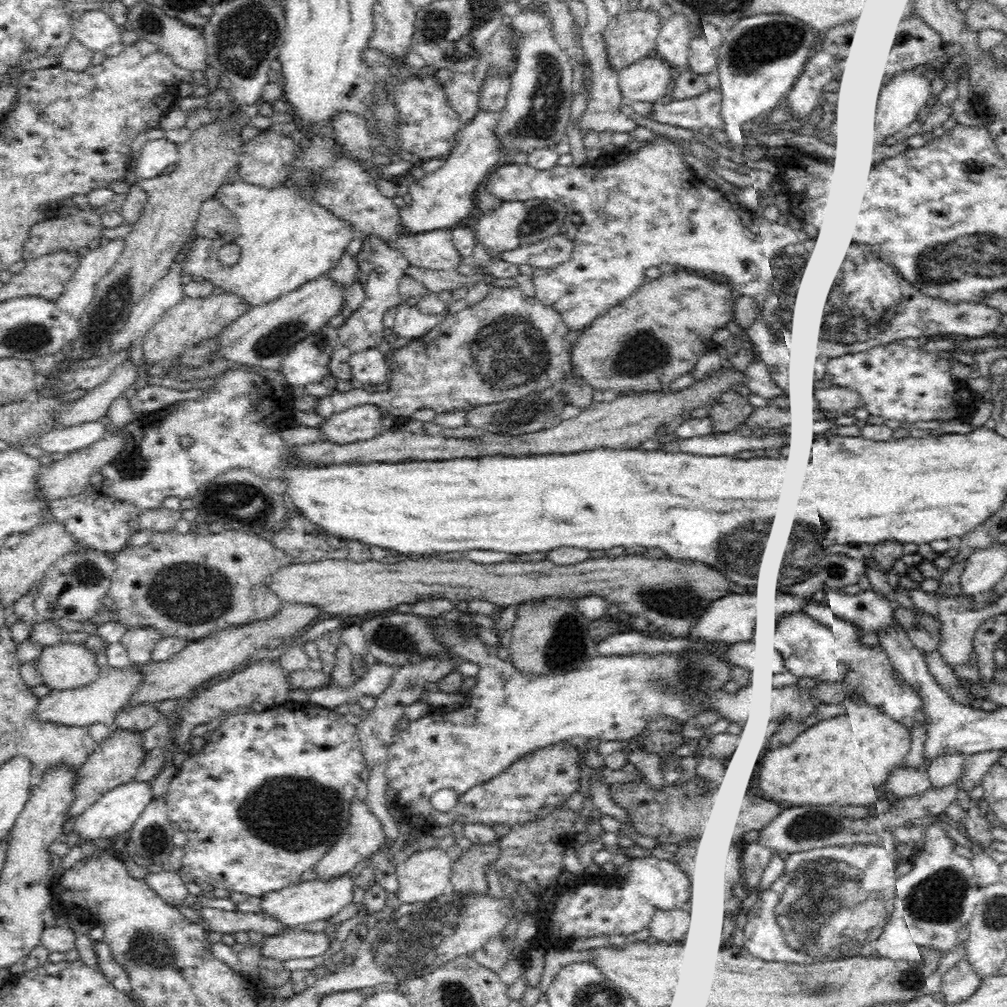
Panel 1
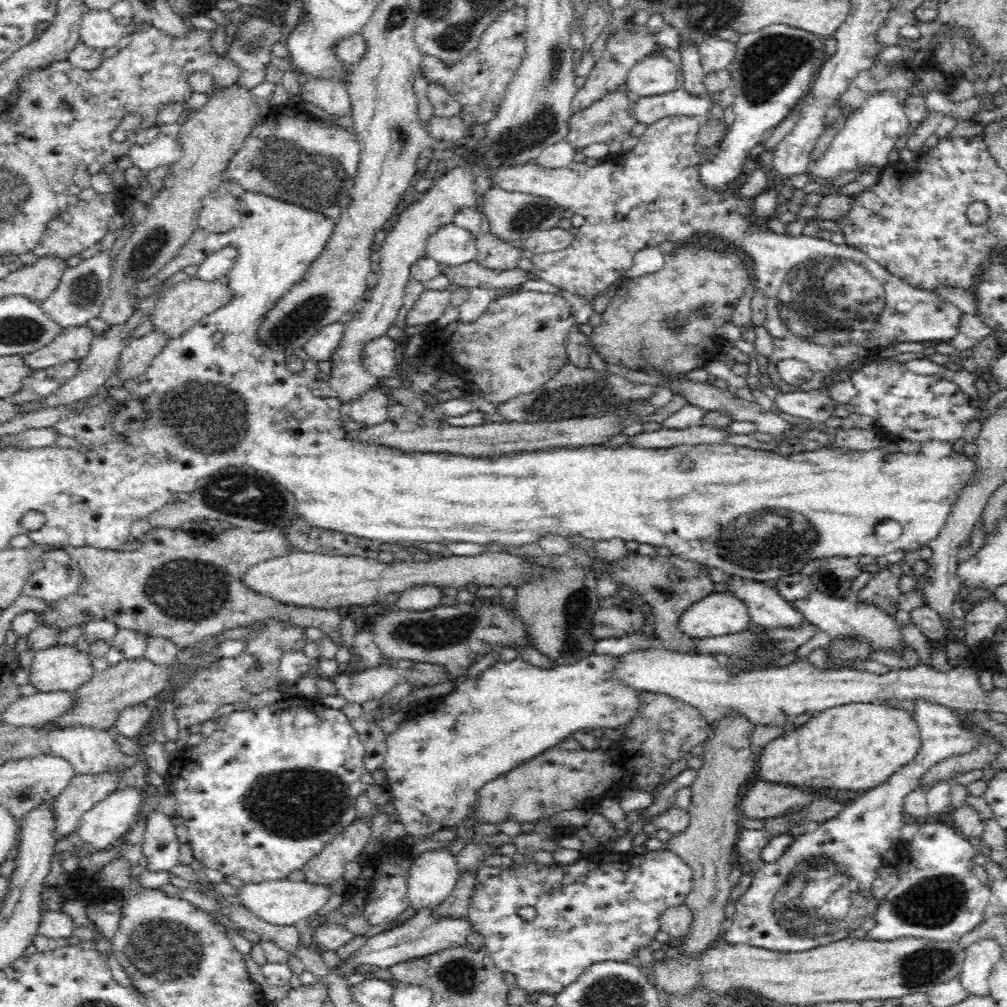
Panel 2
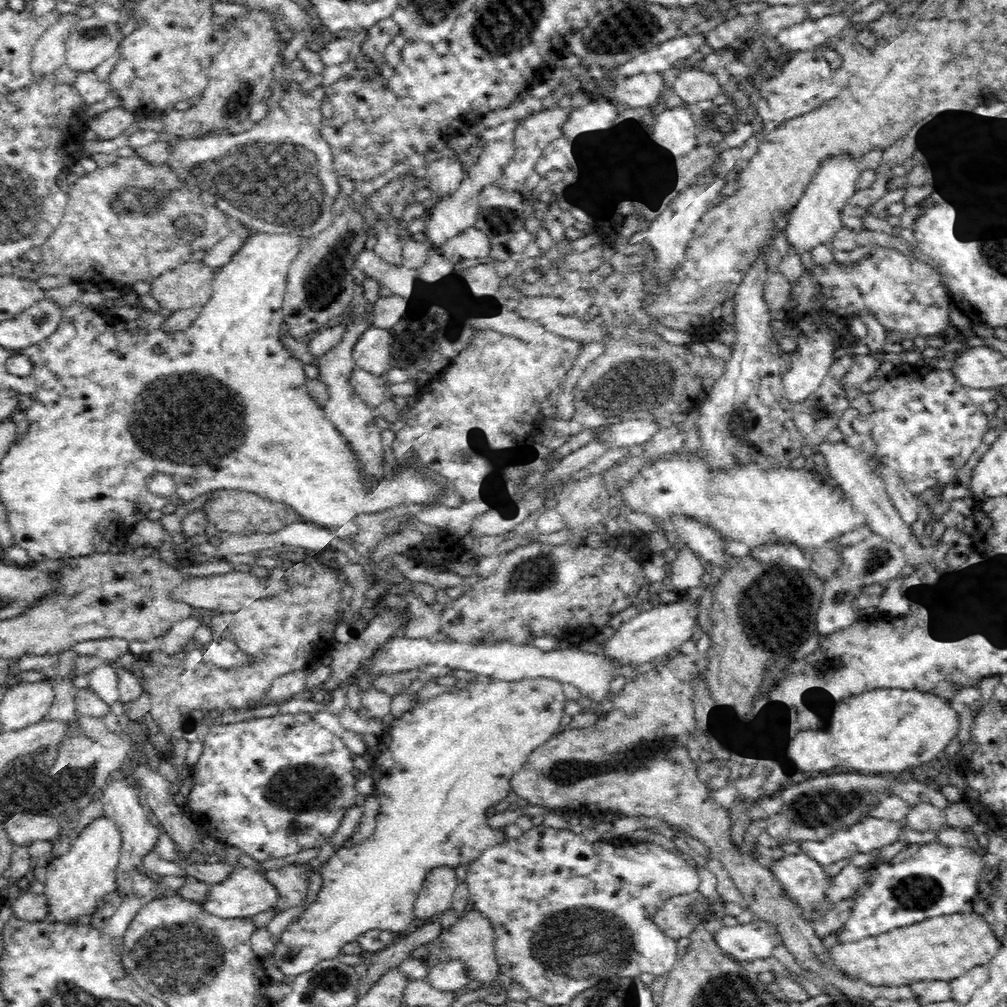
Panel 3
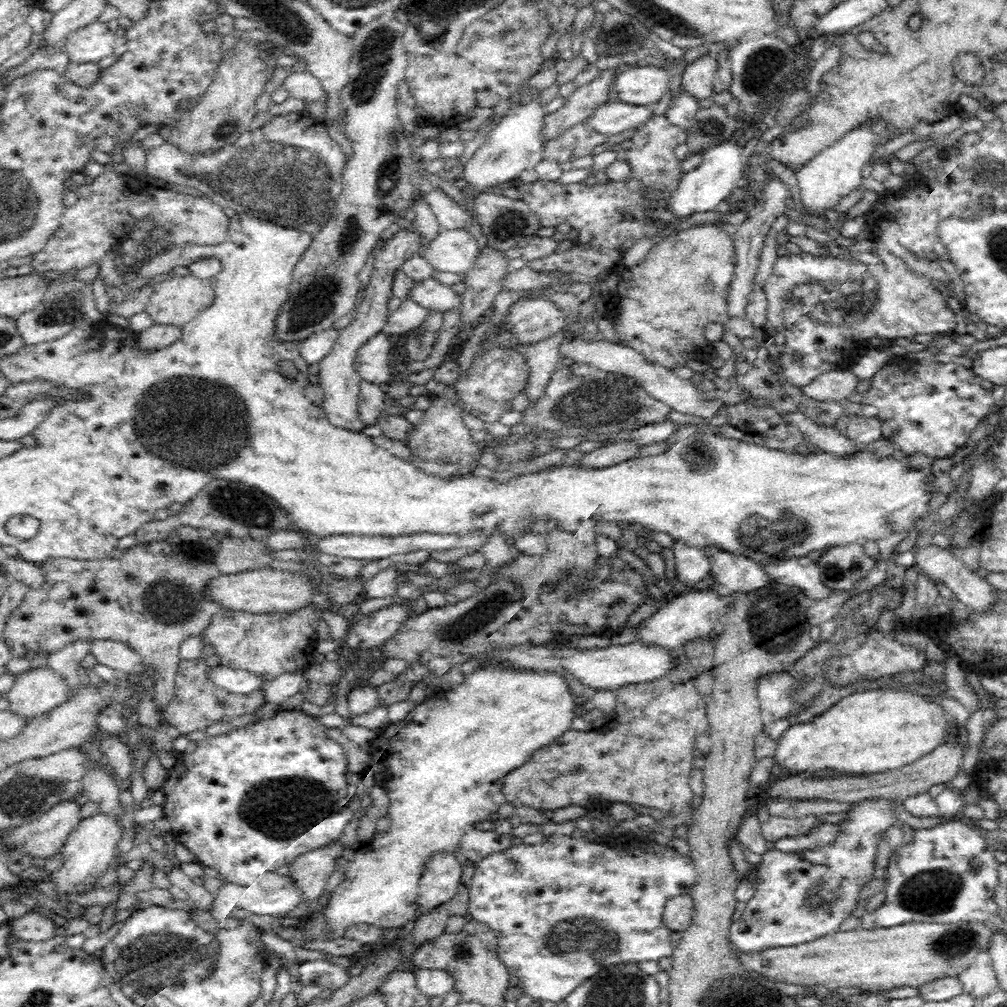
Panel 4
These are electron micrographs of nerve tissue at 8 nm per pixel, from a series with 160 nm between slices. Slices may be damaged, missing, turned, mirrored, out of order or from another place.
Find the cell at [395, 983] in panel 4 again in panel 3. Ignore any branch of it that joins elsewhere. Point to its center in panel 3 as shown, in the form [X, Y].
[419, 993]

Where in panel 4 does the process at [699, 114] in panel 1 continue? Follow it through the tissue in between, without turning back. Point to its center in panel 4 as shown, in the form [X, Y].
[612, 118]

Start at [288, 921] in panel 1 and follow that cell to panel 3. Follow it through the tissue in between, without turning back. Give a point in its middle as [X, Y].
[247, 892]

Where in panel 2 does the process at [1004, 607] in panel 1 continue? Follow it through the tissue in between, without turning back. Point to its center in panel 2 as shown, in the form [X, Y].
[994, 454]

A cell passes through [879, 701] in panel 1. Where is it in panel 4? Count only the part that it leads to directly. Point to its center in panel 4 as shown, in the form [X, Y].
[733, 573]

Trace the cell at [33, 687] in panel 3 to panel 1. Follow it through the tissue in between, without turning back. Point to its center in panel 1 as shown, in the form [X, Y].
[68, 665]

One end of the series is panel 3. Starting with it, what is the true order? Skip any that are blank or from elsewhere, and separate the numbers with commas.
3, 4, 2, 1

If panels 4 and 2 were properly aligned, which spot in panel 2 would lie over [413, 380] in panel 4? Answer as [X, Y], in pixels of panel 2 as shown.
[421, 372]

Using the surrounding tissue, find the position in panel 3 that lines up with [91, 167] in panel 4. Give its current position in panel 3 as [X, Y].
[92, 165]

